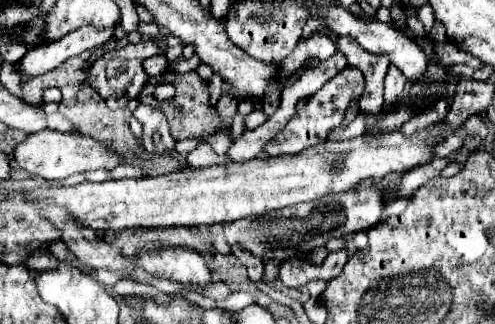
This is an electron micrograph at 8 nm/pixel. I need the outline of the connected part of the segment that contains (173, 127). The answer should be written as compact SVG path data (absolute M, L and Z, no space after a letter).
M186 72L178 74L178 78L172 78L170 74L164 74L168 82L174 82L176 86L176 96L174 96L174 106L168 112L168 124L174 140L184 140L184 138L194 138L194 136L212 136L218 130L222 130L222 120L216 114L216 110L210 106L210 90L208 84L196 74L196 72Z

